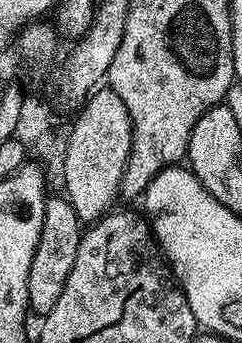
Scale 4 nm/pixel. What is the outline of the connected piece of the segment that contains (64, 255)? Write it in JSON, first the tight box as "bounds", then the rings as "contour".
{"bounds":[29,196,81,319],"contour":[[[48,196],[45,219],[41,227],[41,239],[33,257],[33,267],[29,269],[29,309],[36,318],[42,319],[57,307],[61,291],[65,291],[65,279],[73,271],[73,259],[77,259],[77,247],[81,236],[81,222],[77,211],[66,196]]]}

